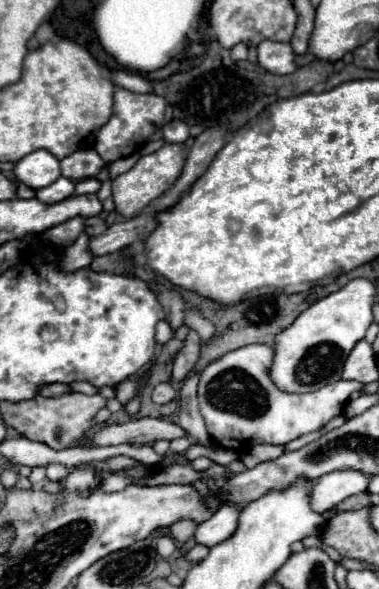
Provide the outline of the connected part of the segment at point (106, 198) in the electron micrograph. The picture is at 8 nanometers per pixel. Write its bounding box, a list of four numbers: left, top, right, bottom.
[98,180,114,212]

